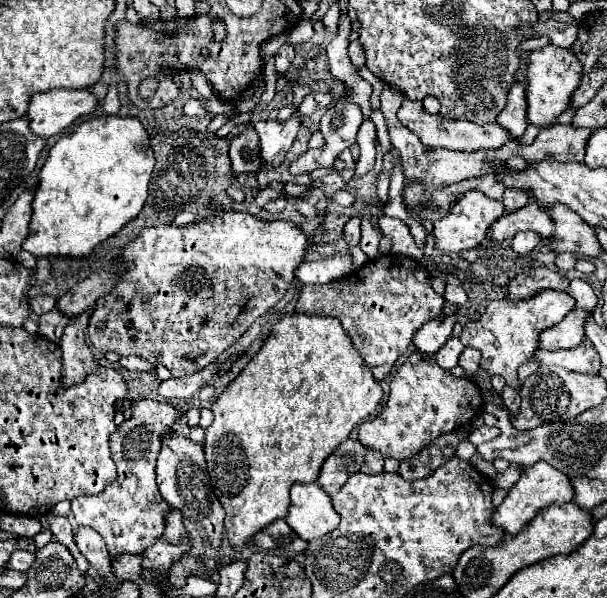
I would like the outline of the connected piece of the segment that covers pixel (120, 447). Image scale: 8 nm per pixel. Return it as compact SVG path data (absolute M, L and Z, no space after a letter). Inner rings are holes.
M141 398L131 402L131 418L117 426L109 438L111 458L117 466L117 478L103 492L95 496L81 496L71 500L71 512L79 526L89 526L97 530L107 544L111 556L117 554L141 554L157 536L165 530L165 514L171 506L161 498L155 484L155 460L161 450L161 436L173 432L173 422L179 420L183 412L169 402L159 402L151 398Z

